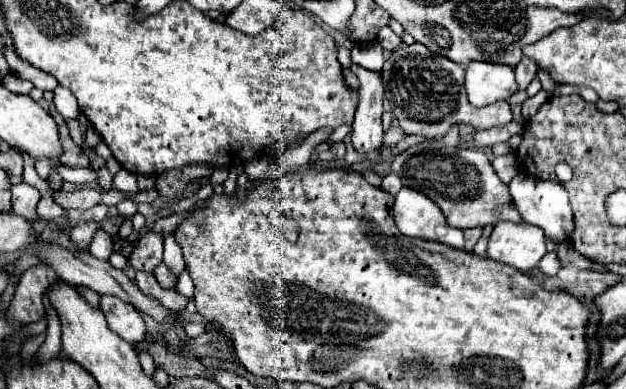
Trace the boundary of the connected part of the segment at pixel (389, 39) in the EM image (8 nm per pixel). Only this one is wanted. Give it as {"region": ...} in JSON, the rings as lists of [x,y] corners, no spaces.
{"region":[[[382,27],[380,29],[380,33],[378,33],[378,43],[384,47],[384,49],[388,49],[388,51],[394,51],[398,45],[400,45],[400,37],[390,29],[390,27]]]}

